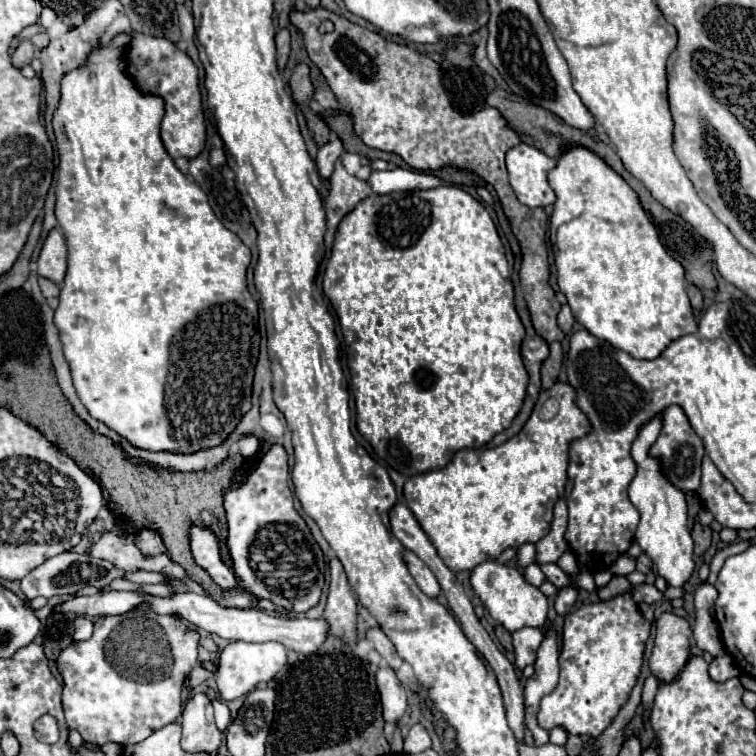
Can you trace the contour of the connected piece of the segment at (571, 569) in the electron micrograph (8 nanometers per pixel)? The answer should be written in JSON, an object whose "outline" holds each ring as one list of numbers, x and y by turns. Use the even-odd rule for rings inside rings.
{"outline":[[566,552,560,560,558,560,558,566,564,570,564,572,568,572,568,574,572,574,572,576,576,576,578,574,578,566,576,566,576,556,574,554,570,554,570,552]]}

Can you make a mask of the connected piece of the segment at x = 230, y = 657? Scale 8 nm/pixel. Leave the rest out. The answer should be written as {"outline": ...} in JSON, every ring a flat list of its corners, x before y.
{"outline":[[230,642,218,660,218,672,216,672,216,686,220,692,220,698,234,700,240,696,246,696,252,688,256,688,260,682,270,682,282,666,288,662,288,652,284,644,280,642]]}

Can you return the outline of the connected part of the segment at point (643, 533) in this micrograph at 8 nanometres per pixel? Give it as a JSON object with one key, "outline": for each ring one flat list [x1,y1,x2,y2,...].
{"outline":[[656,414,646,422,634,444,632,444,632,460,636,462,636,476,630,482,628,496,630,502,636,506,640,512,640,524,636,530,636,542,640,548,652,558,652,562,658,568,658,574,666,578,670,586,684,586,684,582,690,578,694,570,694,560,692,560,692,538,688,530,688,508,686,508,686,498,680,488,676,488,662,472,662,460,654,458,650,454,650,448,660,436,662,428,662,414]]}

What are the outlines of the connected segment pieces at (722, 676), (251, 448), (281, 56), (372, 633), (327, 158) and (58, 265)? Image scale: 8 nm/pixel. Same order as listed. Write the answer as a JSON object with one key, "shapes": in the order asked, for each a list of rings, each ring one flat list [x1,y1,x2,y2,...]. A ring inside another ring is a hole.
{"shapes":[[[722,654,722,656,716,656,716,658,712,660,712,664,710,664,710,676,712,676,712,680,716,680,716,682,724,682,724,680,728,680,728,678,740,676,740,670,734,666,730,654]],[[252,432,244,434,240,438,240,442,238,442,238,448,240,448,240,454,244,458,252,458,258,452,258,438,256,438,256,434,252,434]],[[280,30,276,34,276,48,278,48,278,70,284,72,288,54,290,54,290,34,288,30]],[[368,628,366,638,372,642,372,646,380,652,380,656,382,656,394,670,398,670,398,668,402,666,402,658,396,654,394,644,388,640,388,636,386,636,380,628]],[[334,138,332,142,328,142,328,144,324,144,320,150,318,150,318,154,316,154,316,168,318,168,318,174,320,174,320,178,324,178,324,180,328,180,330,178,330,174,332,174,332,170,334,170,334,162,338,160,338,156,342,154,342,144,340,144,340,140,338,138]],[[52,228,38,256,38,274,62,284,66,274,66,240,58,228]]]}

